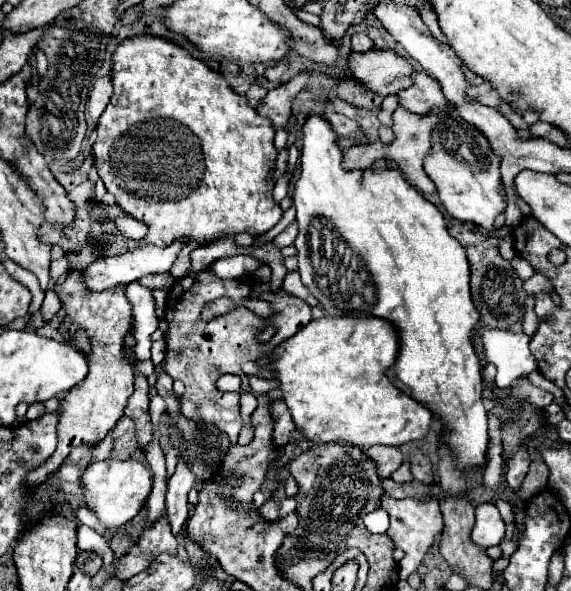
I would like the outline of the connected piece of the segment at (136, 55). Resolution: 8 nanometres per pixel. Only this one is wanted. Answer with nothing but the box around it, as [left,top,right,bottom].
[93,34,281,250]

